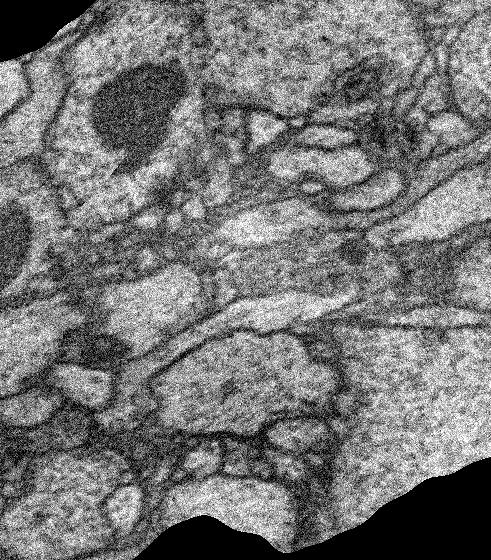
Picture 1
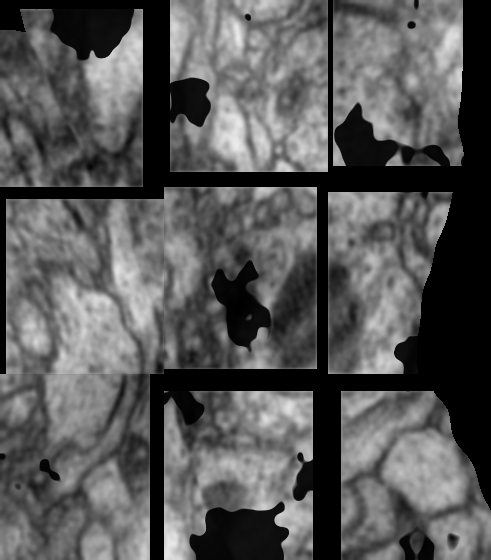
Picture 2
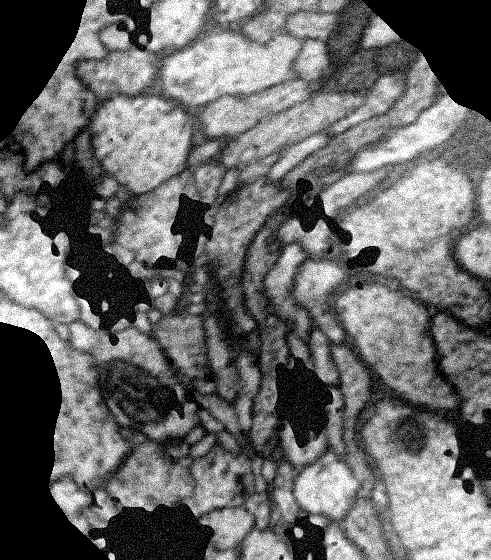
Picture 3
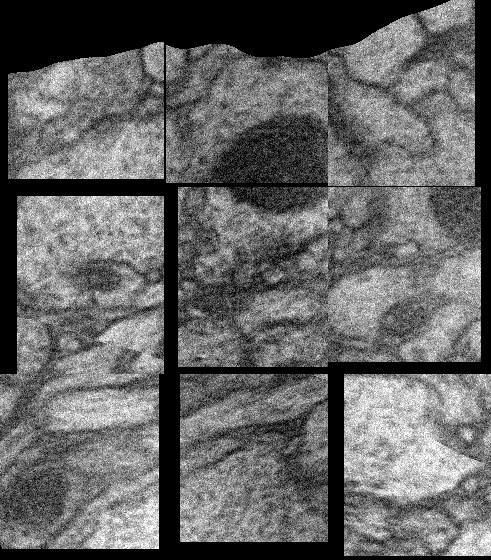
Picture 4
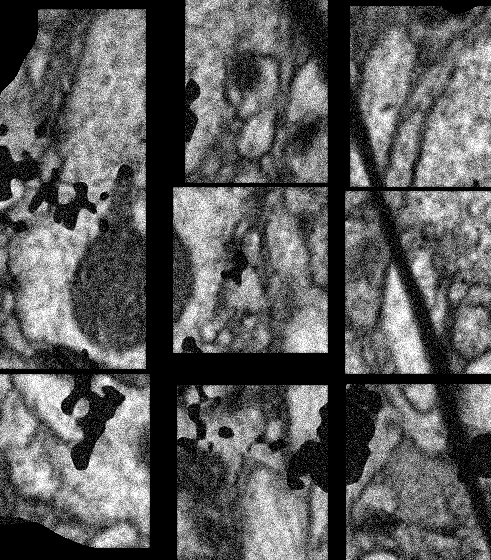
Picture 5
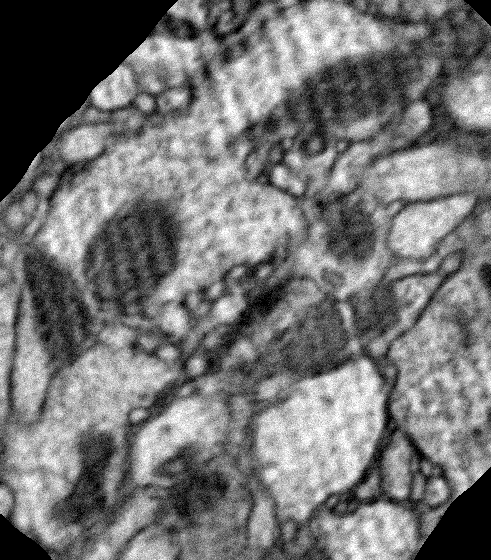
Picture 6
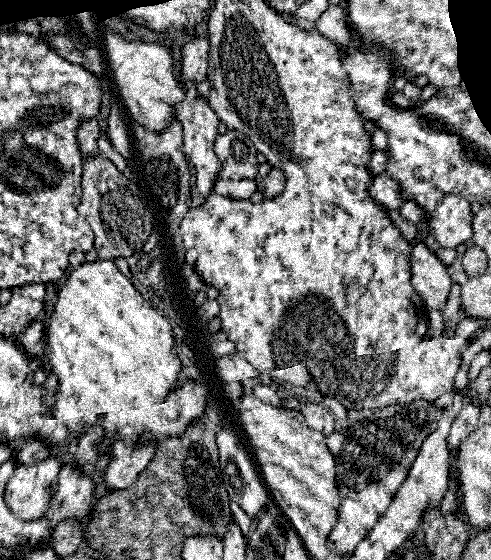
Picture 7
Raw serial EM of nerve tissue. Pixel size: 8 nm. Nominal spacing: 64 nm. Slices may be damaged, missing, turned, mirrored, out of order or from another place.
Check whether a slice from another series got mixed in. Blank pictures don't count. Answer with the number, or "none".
3

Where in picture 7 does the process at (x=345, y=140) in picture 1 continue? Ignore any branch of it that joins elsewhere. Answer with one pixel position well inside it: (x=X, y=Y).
(x=235, y=190)

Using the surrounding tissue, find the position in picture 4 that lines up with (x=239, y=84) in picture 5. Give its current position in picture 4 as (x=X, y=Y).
(x=116, y=275)

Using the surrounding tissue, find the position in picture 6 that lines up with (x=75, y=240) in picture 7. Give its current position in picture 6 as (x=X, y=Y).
(x=400, y=361)

